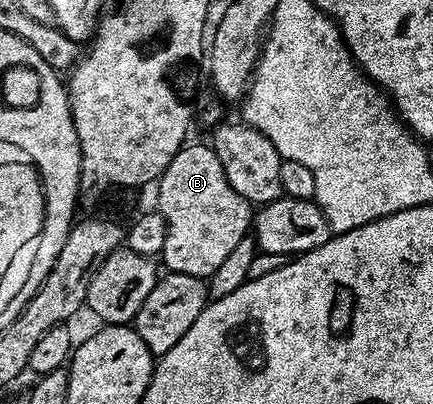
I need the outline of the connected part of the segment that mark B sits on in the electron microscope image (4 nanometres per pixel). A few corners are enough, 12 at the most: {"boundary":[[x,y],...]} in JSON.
{"boundary":[[186,143],[156,182],[160,260],[207,279],[254,206],[212,144]]}

